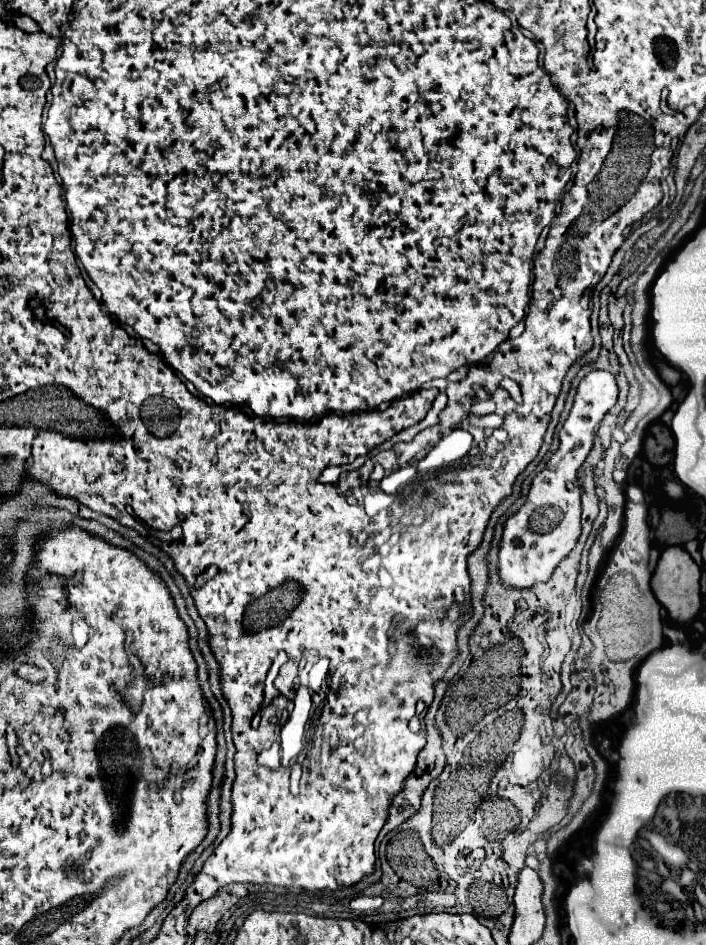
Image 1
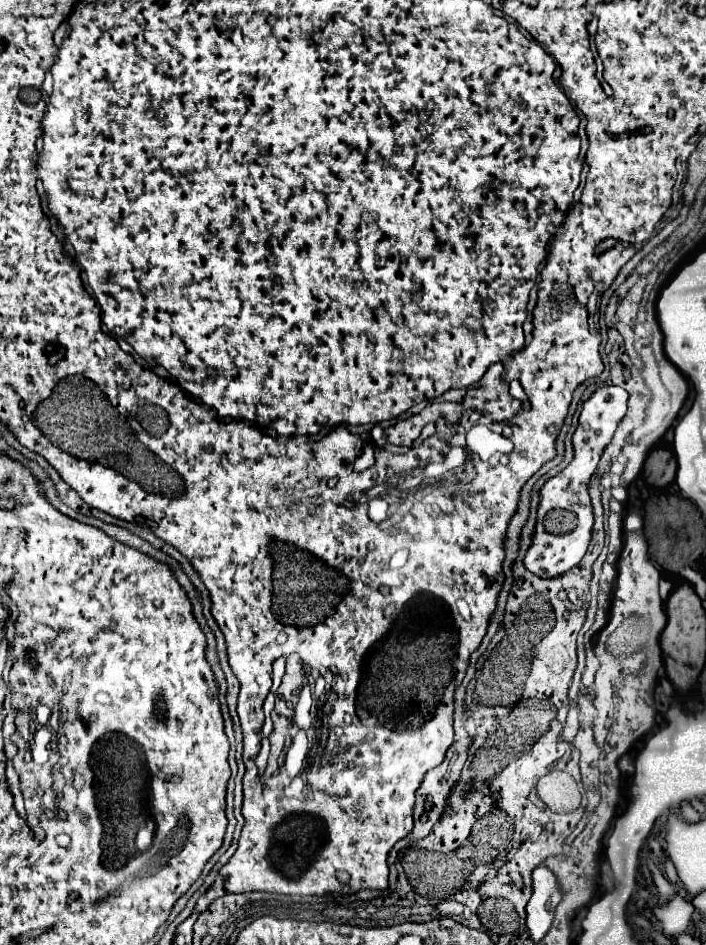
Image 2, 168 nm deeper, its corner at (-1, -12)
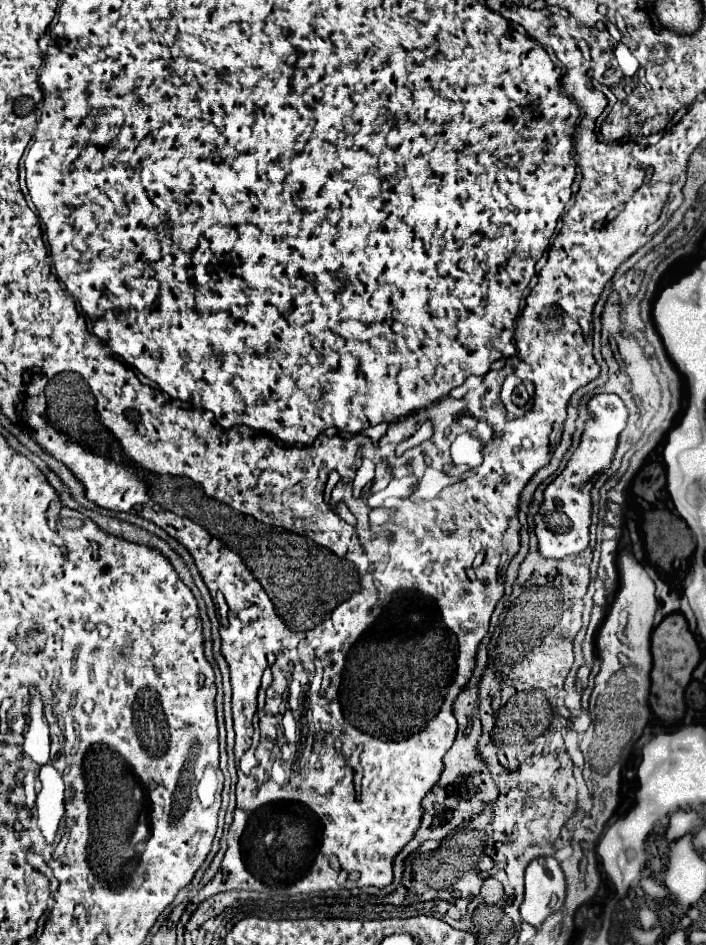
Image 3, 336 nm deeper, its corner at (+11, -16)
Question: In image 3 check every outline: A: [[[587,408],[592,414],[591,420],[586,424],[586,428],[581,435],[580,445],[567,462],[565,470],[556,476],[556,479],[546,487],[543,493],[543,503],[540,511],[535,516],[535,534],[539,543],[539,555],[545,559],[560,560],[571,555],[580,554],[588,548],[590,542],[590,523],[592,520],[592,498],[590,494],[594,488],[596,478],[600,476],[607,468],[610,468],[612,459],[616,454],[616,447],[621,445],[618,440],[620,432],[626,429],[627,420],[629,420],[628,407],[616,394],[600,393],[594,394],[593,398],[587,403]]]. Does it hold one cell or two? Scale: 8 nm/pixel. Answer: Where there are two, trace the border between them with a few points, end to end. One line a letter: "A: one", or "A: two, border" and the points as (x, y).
A: one

